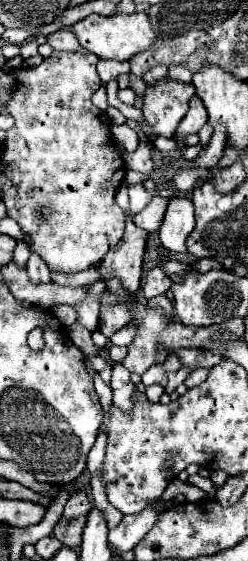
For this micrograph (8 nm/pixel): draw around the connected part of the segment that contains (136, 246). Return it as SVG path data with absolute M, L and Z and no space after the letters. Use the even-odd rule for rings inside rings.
M127 215L125 217L125 233L121 241L107 251L107 255L101 261L101 279L109 279L111 275L121 277L123 285L131 291L137 293L141 285L141 271L143 271L143 253L147 245L149 233L135 227L133 219Z

